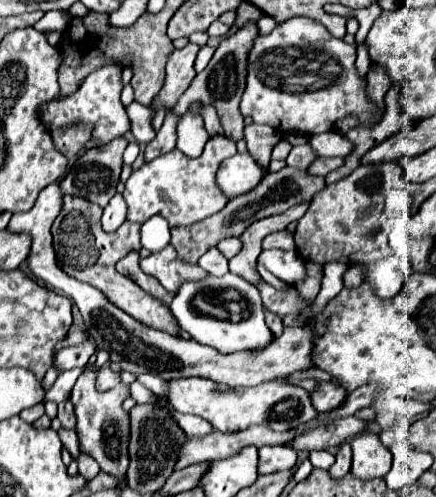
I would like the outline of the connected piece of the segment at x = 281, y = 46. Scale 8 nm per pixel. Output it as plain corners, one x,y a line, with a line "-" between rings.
293,17
275,27
269,35
257,35
247,61
247,87
241,99
241,115
251,117
255,123
269,125
279,133
307,133
317,135
331,131
343,117
357,115
361,127
373,127
379,107
367,95
367,81
355,67
355,45
333,37
325,25
307,17

